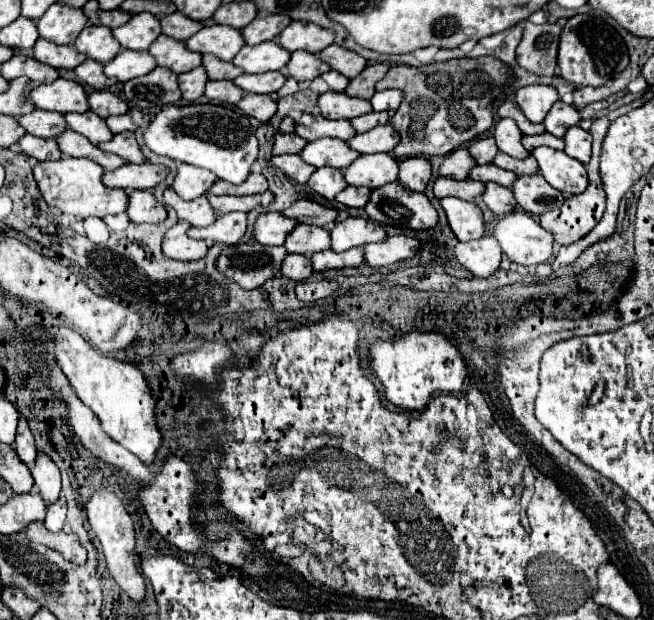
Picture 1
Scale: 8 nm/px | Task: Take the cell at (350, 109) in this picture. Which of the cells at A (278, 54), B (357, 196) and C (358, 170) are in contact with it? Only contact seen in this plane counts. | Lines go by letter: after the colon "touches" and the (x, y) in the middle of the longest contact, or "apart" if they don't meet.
A: apart
B: apart
C: apart

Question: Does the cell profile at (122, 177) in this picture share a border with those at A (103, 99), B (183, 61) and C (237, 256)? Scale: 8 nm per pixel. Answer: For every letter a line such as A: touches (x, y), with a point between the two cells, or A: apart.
A: apart
B: apart
C: apart

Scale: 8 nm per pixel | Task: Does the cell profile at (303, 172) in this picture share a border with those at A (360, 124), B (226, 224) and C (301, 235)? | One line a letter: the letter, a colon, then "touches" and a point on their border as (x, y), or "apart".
A: apart
B: apart
C: apart

